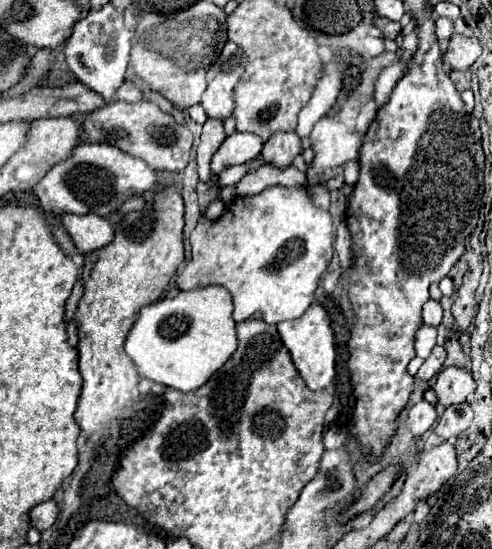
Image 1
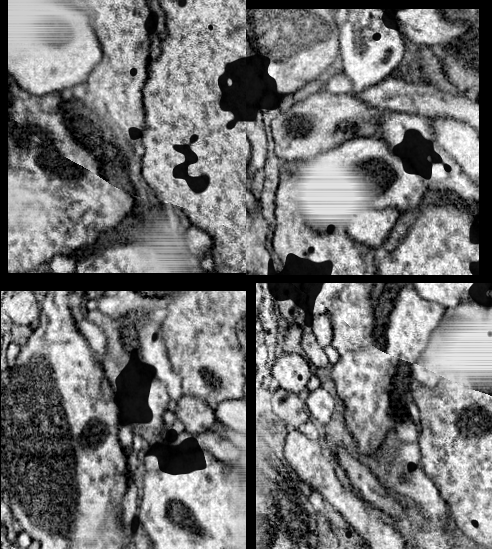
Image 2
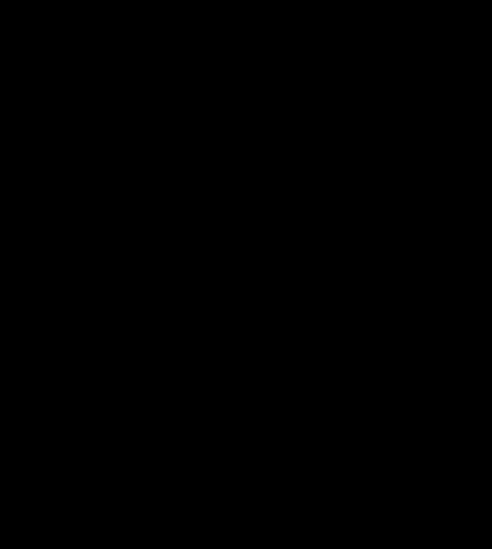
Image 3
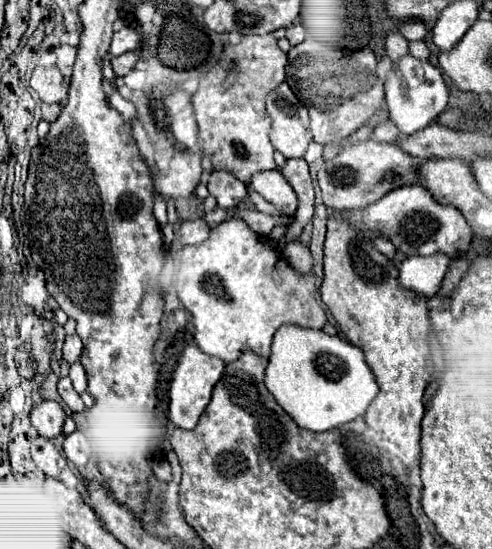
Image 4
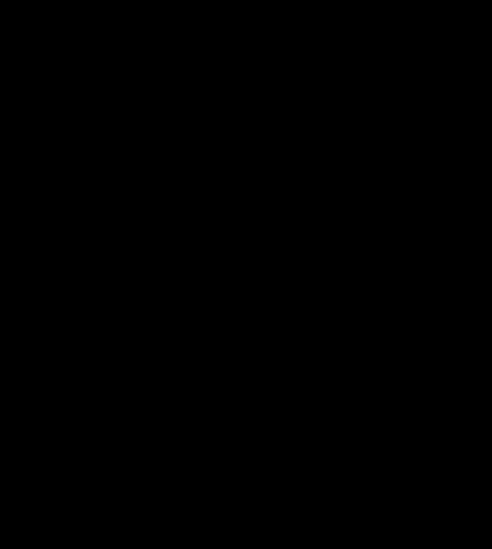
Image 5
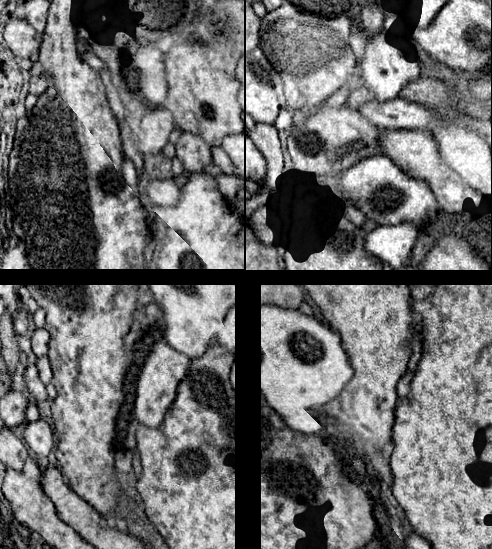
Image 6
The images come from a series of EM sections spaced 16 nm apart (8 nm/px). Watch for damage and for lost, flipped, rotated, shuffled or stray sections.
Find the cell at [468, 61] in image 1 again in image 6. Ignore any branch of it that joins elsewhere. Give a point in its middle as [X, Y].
[23, 39]

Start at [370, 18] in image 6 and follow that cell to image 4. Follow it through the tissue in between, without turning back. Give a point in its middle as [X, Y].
[397, 45]

